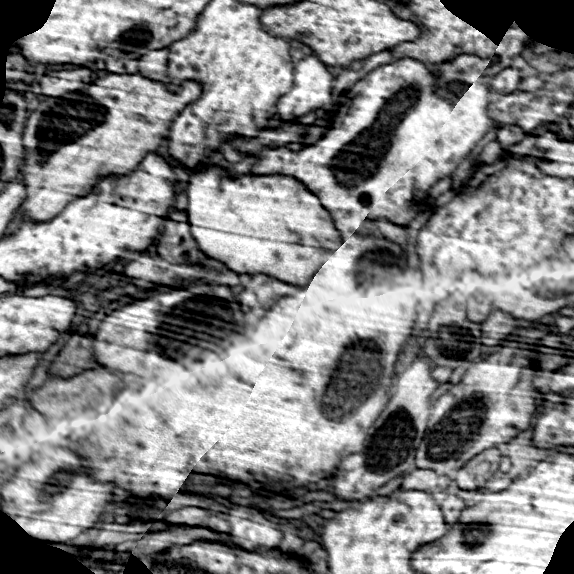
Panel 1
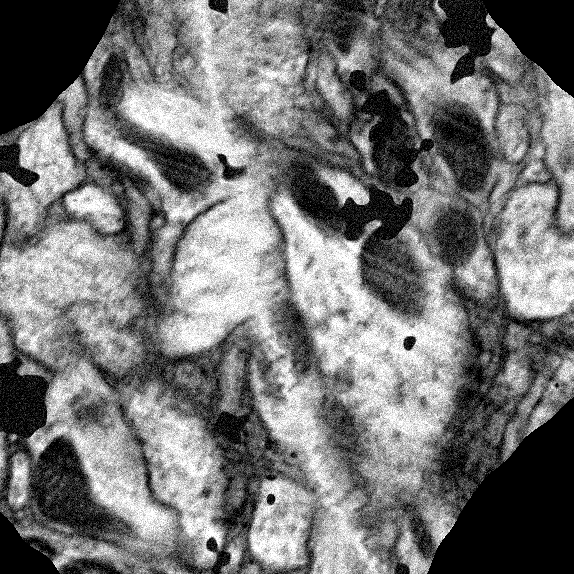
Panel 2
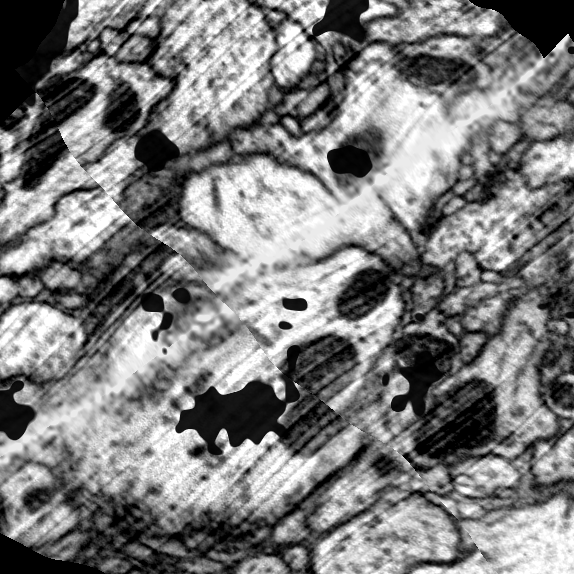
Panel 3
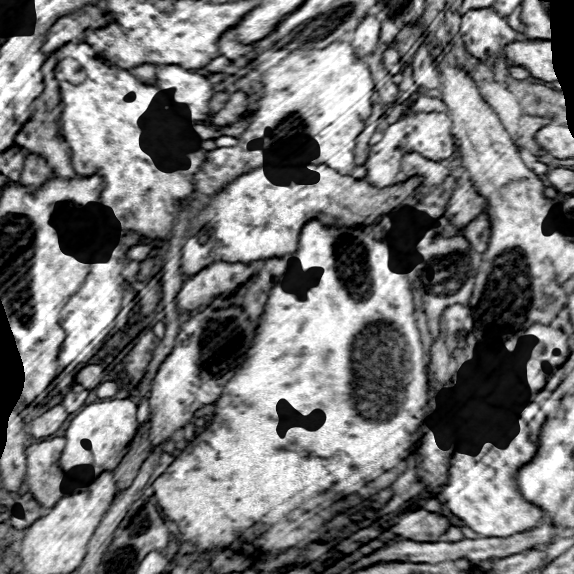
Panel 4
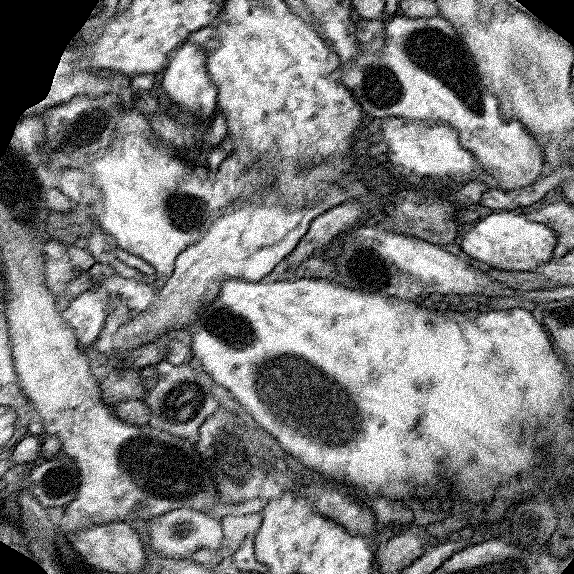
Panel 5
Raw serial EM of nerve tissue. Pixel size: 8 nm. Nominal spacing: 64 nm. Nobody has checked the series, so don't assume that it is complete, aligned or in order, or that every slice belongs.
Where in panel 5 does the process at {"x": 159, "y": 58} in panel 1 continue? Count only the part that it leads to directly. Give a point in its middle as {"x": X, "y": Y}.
{"x": 372, "y": 38}

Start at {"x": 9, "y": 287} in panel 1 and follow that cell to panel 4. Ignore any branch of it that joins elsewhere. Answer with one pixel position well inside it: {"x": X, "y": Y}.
{"x": 54, "y": 419}

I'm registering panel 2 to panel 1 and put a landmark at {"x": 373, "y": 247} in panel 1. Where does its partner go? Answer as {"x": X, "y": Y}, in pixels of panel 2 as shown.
{"x": 285, "y": 178}

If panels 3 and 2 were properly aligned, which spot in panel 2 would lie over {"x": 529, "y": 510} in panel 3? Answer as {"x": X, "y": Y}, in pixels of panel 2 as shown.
{"x": 552, "y": 103}

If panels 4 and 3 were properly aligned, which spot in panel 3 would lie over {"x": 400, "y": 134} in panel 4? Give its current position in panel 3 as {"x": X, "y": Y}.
{"x": 472, "y": 220}

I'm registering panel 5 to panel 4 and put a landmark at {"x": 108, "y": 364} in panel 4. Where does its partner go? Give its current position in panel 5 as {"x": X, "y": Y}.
{"x": 449, "y": 199}

